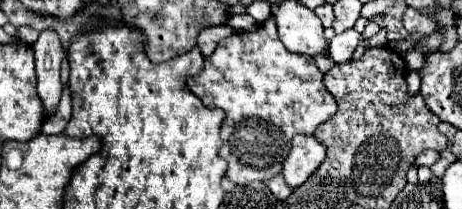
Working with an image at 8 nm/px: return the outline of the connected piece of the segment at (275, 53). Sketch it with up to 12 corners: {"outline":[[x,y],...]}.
{"outline":[[272,16],[220,40],[186,84],[228,114],[234,184],[280,174],[338,110]]}

